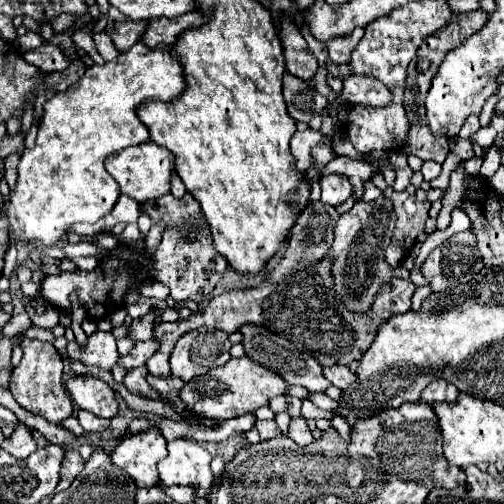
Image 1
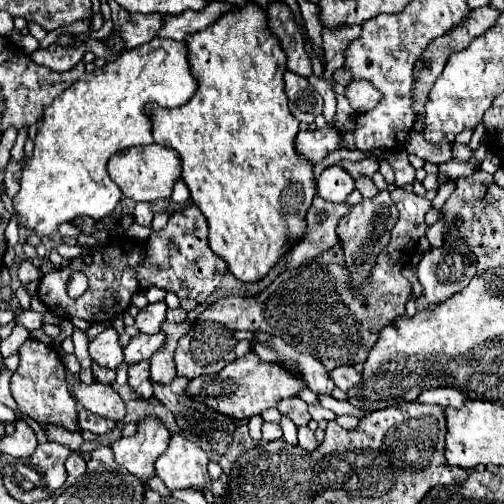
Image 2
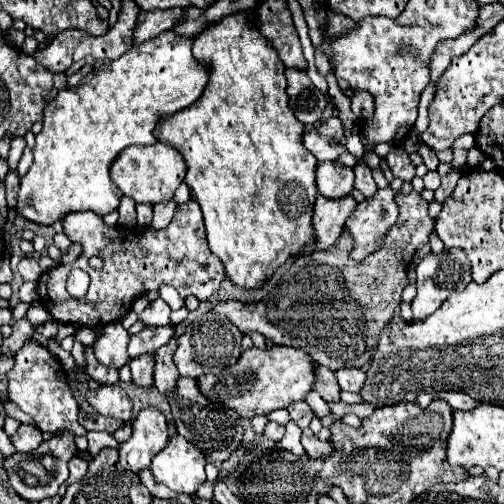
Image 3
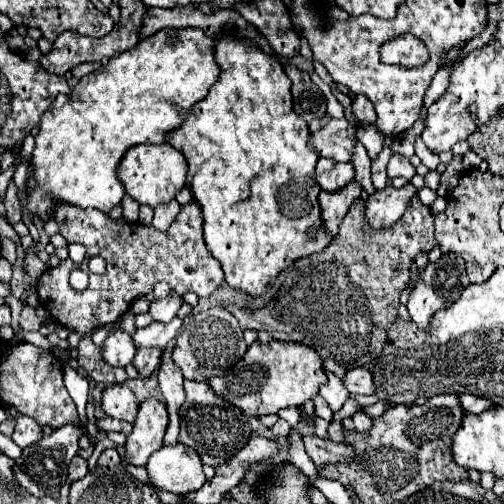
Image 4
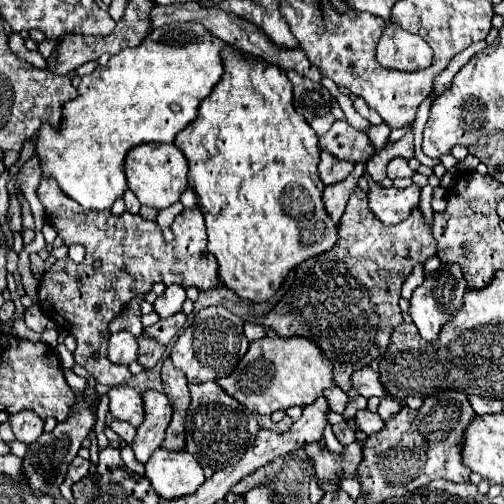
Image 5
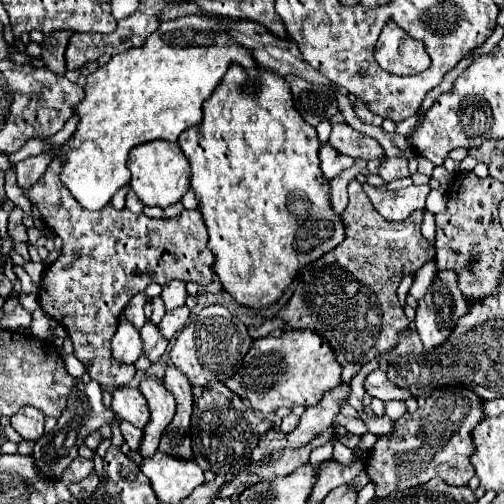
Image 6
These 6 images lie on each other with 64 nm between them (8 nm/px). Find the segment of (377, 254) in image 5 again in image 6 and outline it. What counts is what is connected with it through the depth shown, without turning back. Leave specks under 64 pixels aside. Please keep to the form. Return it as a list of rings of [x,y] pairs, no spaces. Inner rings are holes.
[[[358,180],[348,186],[350,202],[342,214],[346,226],[346,238],[332,252],[324,254],[320,260],[304,266],[304,270],[296,278],[294,296],[286,302],[286,306],[278,312],[278,318],[286,322],[284,330],[314,330],[320,334],[330,348],[334,348],[336,360],[342,366],[342,382],[348,384],[360,372],[360,368],[374,360],[378,354],[392,350],[398,342],[398,332],[408,326],[408,318],[398,302],[398,284],[404,274],[416,272],[424,262],[434,258],[434,246],[422,236],[422,210],[412,212],[404,222],[388,222],[384,220],[370,204],[362,184]]]

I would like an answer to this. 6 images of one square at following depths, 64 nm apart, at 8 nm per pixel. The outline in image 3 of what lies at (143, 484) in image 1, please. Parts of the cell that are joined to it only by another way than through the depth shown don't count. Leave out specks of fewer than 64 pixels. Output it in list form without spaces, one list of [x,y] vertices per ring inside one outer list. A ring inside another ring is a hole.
[[[144,408],[134,420],[132,436],[118,446],[120,464],[126,470],[138,474],[150,468],[152,456],[164,450],[166,444],[168,444],[168,426],[164,414],[156,408]]]

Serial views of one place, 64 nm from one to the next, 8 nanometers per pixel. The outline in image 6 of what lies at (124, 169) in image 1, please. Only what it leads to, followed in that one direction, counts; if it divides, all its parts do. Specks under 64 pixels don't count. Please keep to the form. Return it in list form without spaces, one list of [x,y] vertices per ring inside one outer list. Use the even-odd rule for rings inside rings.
[[[154,140],[132,148],[128,156],[128,170],[132,172],[130,188],[136,192],[144,206],[166,208],[176,204],[190,190],[190,164],[176,142]]]

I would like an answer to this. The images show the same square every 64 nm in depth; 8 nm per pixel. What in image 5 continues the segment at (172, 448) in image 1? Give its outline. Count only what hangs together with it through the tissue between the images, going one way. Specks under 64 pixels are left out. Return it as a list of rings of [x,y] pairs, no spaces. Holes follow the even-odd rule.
[[[158,448],[146,462],[146,478],[166,500],[192,494],[206,480],[200,462],[190,452],[166,448]]]

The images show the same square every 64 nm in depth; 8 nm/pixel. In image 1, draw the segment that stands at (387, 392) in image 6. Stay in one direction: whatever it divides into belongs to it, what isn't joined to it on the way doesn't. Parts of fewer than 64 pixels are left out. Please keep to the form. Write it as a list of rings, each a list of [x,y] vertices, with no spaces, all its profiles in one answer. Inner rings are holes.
[[[336,364],[324,366],[322,372],[324,372],[324,378],[330,380],[340,390],[346,390],[352,384],[352,380],[356,380],[356,374],[348,366],[336,366]]]

